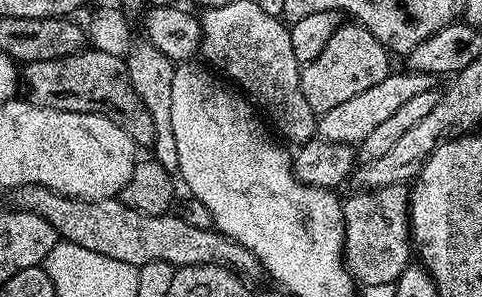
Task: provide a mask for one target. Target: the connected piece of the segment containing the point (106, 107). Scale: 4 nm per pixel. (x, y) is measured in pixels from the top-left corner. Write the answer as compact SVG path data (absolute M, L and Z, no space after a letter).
M83 50L64 58L25 65L21 69L20 80L31 104L65 112L95 112L116 122L116 126L120 126L120 130L124 130L139 149L153 149L156 126L152 126L152 114L148 114L148 106L140 102L128 78L123 57Z

